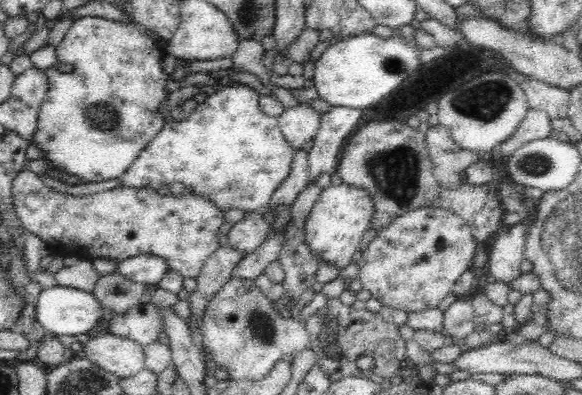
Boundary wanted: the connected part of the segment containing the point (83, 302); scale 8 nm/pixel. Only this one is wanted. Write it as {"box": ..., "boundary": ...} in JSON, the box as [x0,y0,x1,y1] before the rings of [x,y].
{"box":[36,285,104,336],"boundary":[[[55,285],[52,288],[45,288],[36,299],[36,315],[38,322],[46,332],[51,332],[60,336],[76,336],[77,334],[87,334],[104,314],[102,303],[94,297],[93,292],[86,290],[76,290],[64,286]]]}

